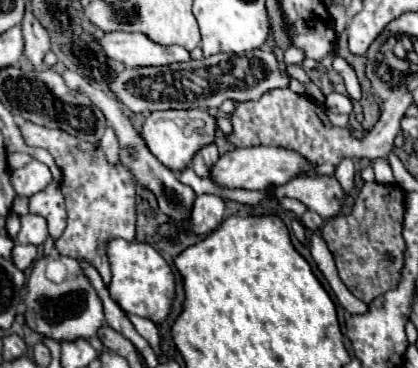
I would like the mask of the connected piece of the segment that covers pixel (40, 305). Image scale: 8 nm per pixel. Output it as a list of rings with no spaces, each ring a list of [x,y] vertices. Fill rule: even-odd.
[[[54,254],[54,256],[44,256],[34,262],[34,268],[32,268],[32,272],[28,276],[28,284],[26,284],[24,304],[26,304],[24,316],[26,316],[26,322],[30,324],[30,328],[36,330],[40,336],[48,336],[58,342],[76,340],[76,338],[94,338],[98,328],[104,324],[104,312],[102,312],[102,302],[100,302],[98,294],[88,284],[84,272],[78,266],[78,260],[68,258],[68,256]],[[52,258],[60,258],[68,268],[68,276],[60,284],[50,282],[44,274],[46,264]]]

